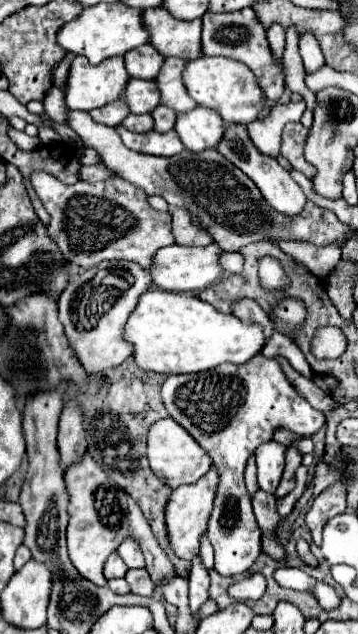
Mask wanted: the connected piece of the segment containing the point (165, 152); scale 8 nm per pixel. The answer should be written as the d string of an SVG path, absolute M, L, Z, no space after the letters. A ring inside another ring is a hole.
M118 129L124 145L132 151L138 151L138 153L148 153L148 155L160 155L160 157L172 157L172 155L178 155L184 145L180 145L178 137L174 131L168 131L168 133L156 133L156 131L150 131L150 133L128 133L128 129Z

